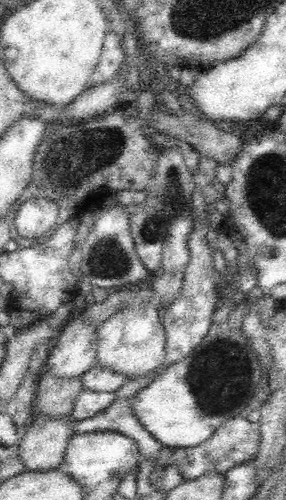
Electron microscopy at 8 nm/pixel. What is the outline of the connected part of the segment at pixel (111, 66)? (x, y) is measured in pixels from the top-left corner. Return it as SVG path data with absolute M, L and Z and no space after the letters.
M112 31L106 34L98 64L96 64L90 78L93 85L108 82L120 70L120 66L122 66L122 62L126 58L124 44L125 41L118 34Z

